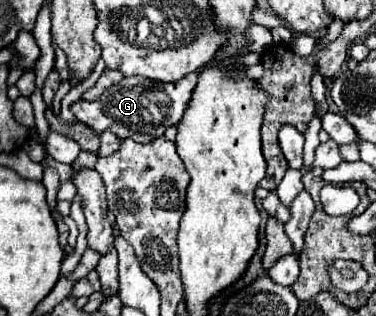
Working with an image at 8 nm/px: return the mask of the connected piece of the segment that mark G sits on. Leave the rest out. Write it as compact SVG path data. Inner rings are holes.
M206 65L187 74L185 78L177 82L155 82L143 76L129 76L111 86L111 90L105 90L97 100L77 100L71 110L75 118L95 132L111 130L119 138L131 138L139 144L149 144L155 138L161 138L165 134L167 126L177 126L185 108L189 106L191 92L197 84L197 76L205 70Z

